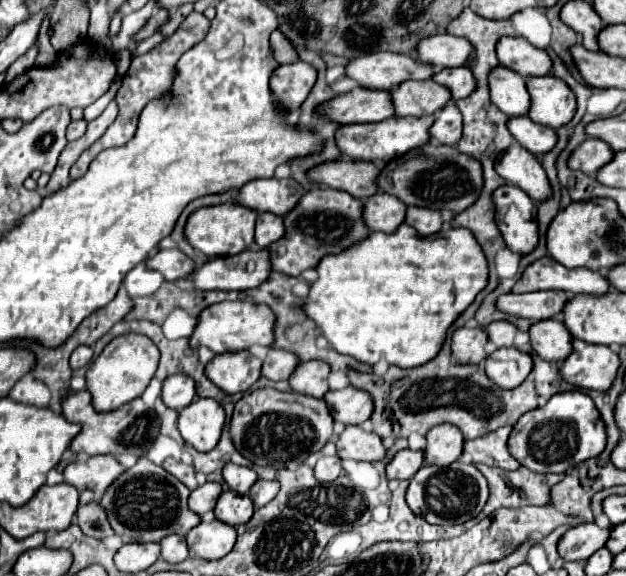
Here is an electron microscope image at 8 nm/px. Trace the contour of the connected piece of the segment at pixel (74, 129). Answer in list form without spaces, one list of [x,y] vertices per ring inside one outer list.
[[[84,120],[70,122],[68,130],[66,130],[66,138],[68,138],[68,142],[72,142],[72,140],[78,140],[84,132],[86,132],[86,122]]]

